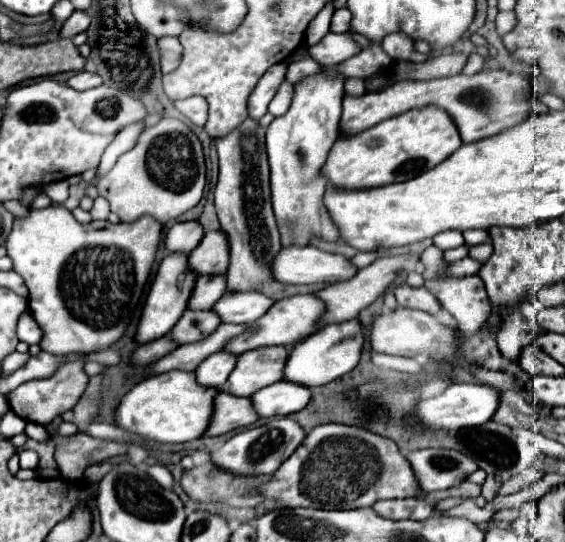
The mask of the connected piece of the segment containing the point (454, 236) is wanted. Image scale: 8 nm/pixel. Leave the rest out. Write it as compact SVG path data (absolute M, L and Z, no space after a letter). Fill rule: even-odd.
M448 230L448 232L440 232L432 238L434 246L438 246L440 250L448 250L448 248L456 248L456 246L462 246L464 244L464 238L462 238L462 232L458 230Z

